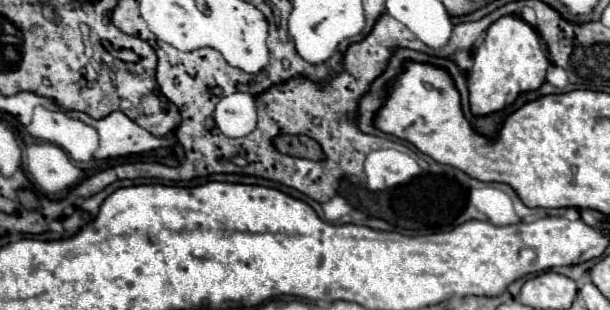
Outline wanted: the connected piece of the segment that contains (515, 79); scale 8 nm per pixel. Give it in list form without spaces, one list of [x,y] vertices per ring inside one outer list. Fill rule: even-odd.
[[[503,16],[487,28],[487,36],[477,44],[473,54],[473,70],[467,82],[469,106],[473,116],[489,116],[515,104],[523,92],[533,92],[545,82],[549,60],[539,46],[537,32],[521,18]]]

